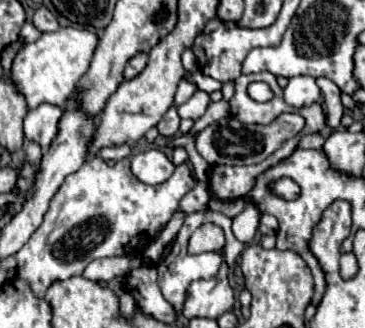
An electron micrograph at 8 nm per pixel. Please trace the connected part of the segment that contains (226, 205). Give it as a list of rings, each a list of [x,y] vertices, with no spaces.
[[[211,198],[211,200],[209,200],[209,208],[211,208],[211,210],[217,210],[217,212],[223,212],[223,214],[229,216],[229,218],[235,218],[239,212],[243,212],[245,202],[243,202],[243,198],[237,198],[237,200]]]

